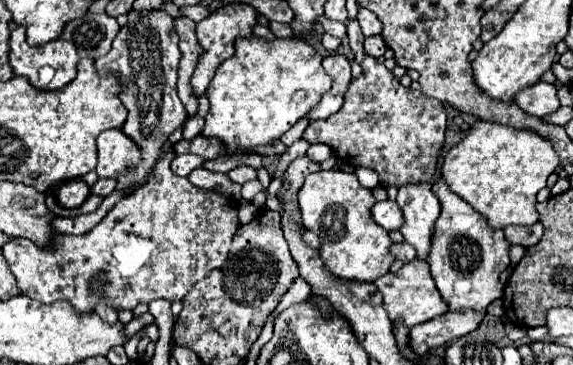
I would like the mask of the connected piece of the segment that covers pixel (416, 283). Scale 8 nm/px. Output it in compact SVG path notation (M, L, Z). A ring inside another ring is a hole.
M412 260L412 262L404 264L396 274L388 272L382 278L376 278L374 284L378 286L378 290L384 296L384 306L386 306L386 312L388 312L392 322L402 318L406 322L406 326L412 328L416 324L428 322L432 318L442 316L444 312L448 312L446 302L438 294L436 284L434 284L434 280L430 276L430 268L428 268L428 264L424 260Z

